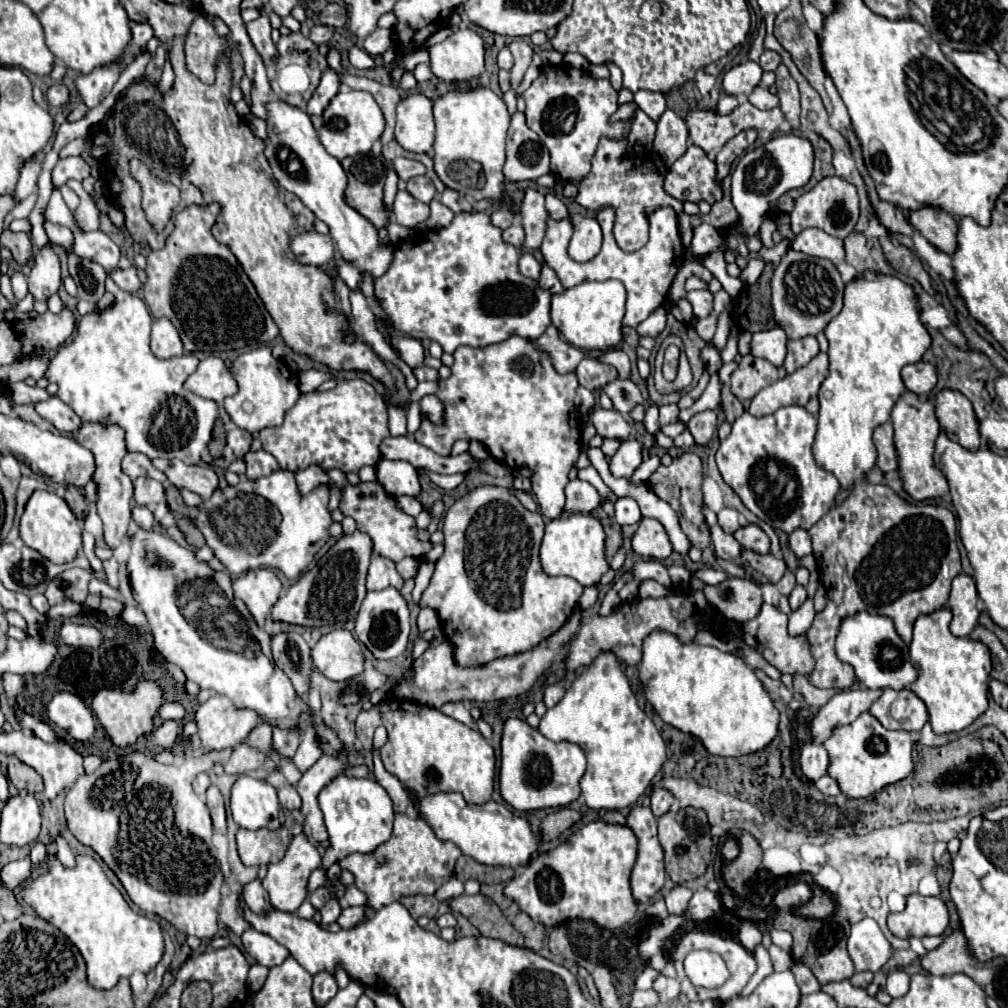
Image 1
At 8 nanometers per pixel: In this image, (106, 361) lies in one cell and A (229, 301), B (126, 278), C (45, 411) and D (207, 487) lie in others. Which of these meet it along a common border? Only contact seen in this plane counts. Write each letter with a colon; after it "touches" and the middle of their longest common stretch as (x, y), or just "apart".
A: touches (147, 306)
B: touches (120, 287)
C: touches (69, 407)
D: touches (177, 459)

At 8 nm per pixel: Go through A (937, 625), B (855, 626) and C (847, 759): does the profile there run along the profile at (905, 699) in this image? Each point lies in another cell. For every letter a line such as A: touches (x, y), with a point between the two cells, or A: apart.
A: touches (922, 700)
B: touches (895, 689)
C: touches (887, 727)

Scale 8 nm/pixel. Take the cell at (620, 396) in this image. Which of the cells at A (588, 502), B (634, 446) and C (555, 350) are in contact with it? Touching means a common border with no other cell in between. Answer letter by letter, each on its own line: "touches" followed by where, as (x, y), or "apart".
A: apart
B: apart
C: apart

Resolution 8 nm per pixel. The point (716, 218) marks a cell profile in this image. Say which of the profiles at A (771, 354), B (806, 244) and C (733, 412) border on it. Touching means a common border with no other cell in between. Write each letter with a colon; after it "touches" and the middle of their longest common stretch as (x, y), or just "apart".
A: apart
B: apart
C: apart

